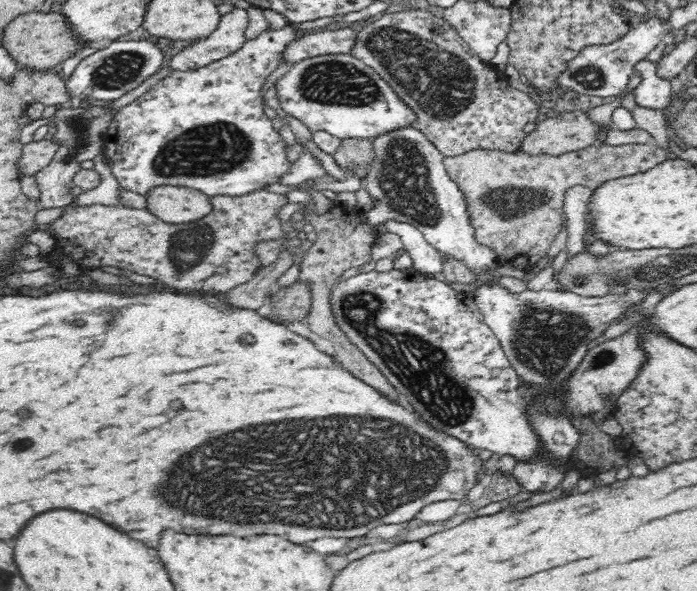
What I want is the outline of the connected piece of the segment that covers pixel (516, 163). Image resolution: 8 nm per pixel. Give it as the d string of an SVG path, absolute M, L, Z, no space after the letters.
M647 142L619 146L599 144L559 155L532 154L522 149L516 152L506 152L477 148L456 156L447 156L443 161L449 178L462 191L475 241L480 246L485 246L488 250L495 252L497 264L502 268L519 268L529 271L538 264L538 261L546 260L552 242L556 240L556 236L565 226L563 198L569 186L582 185L597 189L610 180L651 170L657 164L670 159L668 154L670 151L666 147Z

